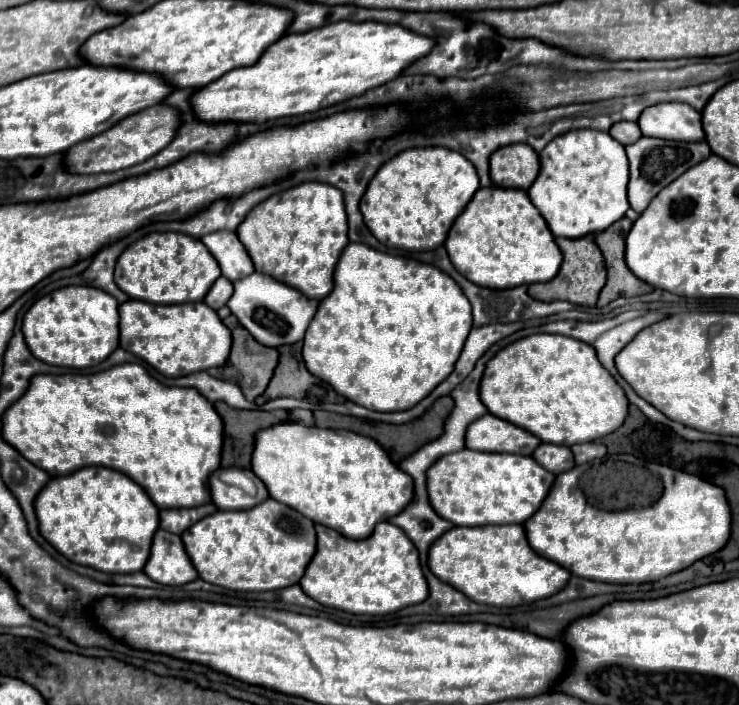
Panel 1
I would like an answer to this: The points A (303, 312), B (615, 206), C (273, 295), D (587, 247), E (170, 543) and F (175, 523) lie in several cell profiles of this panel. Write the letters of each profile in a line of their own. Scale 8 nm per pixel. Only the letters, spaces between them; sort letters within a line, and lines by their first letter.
A C
B
D
E
F

